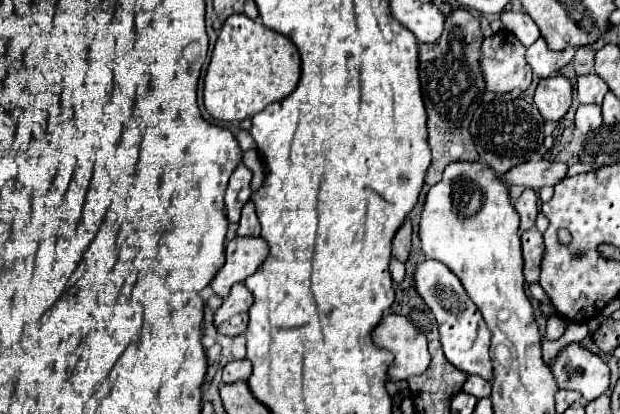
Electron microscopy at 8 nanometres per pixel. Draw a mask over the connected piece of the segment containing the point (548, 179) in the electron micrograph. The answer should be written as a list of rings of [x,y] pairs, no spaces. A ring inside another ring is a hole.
[[[538,160],[538,162],[524,162],[520,166],[514,166],[508,174],[506,180],[508,184],[520,184],[532,190],[540,190],[542,186],[556,186],[566,178],[568,164],[564,162],[548,162],[548,160]]]

